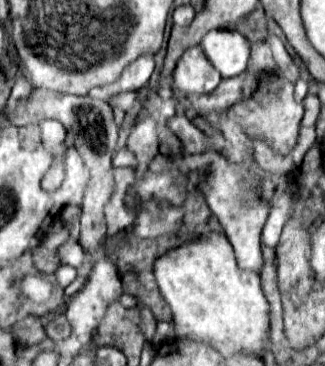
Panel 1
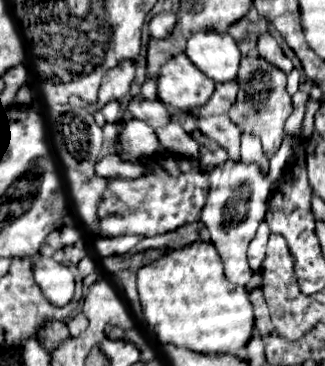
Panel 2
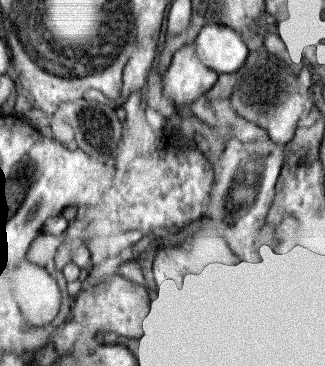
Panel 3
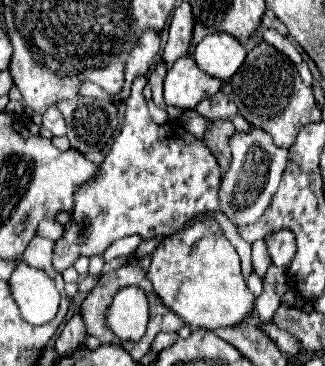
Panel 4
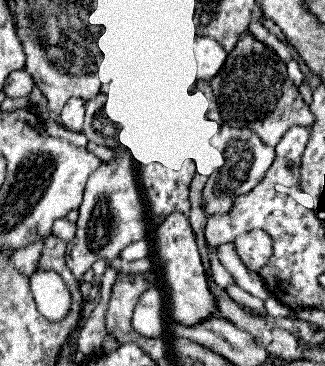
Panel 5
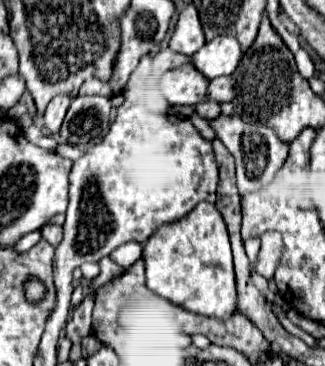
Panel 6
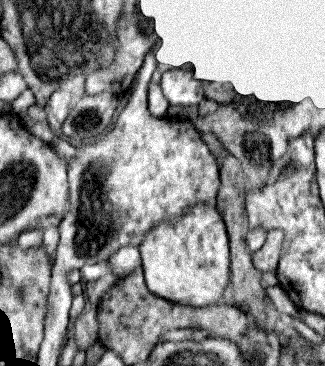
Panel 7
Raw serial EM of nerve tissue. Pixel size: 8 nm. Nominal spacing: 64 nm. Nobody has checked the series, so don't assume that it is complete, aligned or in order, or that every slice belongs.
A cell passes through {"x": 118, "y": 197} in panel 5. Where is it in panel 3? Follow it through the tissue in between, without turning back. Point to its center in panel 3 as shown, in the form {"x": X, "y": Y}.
{"x": 156, "y": 183}

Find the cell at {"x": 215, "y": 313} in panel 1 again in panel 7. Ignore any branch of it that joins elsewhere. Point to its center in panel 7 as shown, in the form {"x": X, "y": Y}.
{"x": 186, "y": 259}

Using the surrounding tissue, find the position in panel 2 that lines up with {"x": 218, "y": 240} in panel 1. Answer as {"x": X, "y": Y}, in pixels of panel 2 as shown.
{"x": 207, "y": 252}

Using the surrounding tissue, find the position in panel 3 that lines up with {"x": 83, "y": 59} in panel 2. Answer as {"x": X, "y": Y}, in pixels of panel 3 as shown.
{"x": 103, "y": 51}

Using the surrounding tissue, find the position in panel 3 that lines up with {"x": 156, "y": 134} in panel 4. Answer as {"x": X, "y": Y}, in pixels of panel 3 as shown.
{"x": 153, "y": 138}

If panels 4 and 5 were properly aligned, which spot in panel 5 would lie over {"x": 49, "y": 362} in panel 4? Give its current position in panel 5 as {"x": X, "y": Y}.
{"x": 67, "y": 361}

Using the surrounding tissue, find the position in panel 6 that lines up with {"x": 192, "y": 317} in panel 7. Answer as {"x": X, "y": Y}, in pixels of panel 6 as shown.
{"x": 199, "y": 322}

